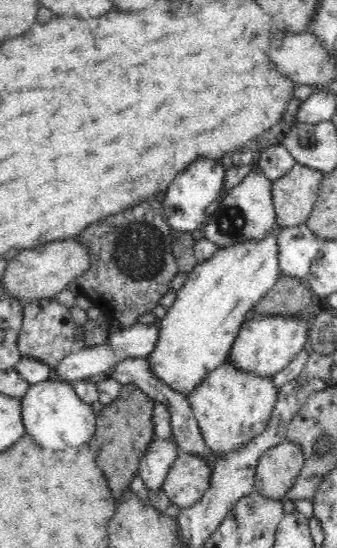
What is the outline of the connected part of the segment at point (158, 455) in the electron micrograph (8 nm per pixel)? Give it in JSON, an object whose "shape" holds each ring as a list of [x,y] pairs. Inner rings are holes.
{"shape":[[[175,438],[171,440],[154,440],[149,444],[147,453],[141,458],[138,475],[149,491],[162,488],[169,469],[180,453]]]}

